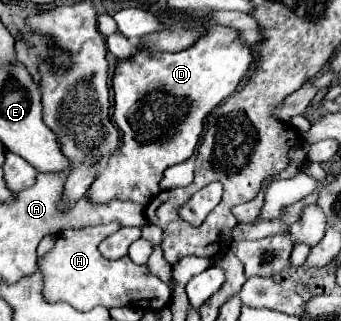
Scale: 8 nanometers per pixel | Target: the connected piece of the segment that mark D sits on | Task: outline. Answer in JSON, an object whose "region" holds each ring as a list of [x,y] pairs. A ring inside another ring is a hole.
{"region":[[[212,26],[208,34],[202,36],[192,48],[182,50],[178,54],[140,50],[130,60],[118,62],[112,78],[112,88],[114,88],[114,122],[122,132],[122,146],[120,154],[112,156],[108,160],[106,170],[94,180],[88,198],[96,204],[104,204],[118,198],[146,206],[160,192],[158,184],[162,180],[164,170],[178,162],[188,160],[194,154],[200,134],[204,130],[204,118],[238,88],[250,64],[252,64],[250,48],[240,40],[238,34],[234,34],[234,30],[224,26]]]}

